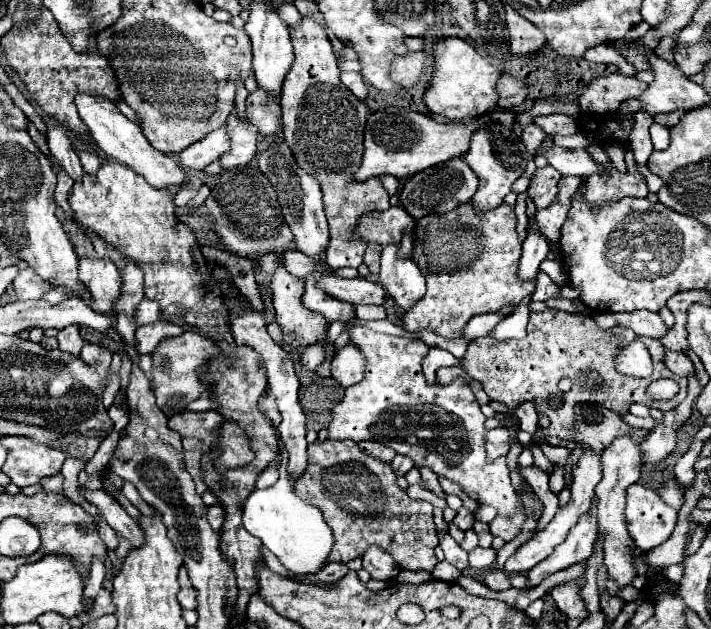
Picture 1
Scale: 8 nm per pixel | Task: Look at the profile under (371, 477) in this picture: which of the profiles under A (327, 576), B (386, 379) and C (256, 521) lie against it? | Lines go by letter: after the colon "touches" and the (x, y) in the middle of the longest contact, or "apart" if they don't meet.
A: touches (338, 561)
B: touches (343, 439)
C: touches (323, 520)

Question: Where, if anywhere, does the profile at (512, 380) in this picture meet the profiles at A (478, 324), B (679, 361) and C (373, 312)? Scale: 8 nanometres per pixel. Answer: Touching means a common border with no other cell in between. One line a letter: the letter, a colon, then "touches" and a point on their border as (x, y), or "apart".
A: touches (479, 337)
B: touches (671, 370)
C: apart

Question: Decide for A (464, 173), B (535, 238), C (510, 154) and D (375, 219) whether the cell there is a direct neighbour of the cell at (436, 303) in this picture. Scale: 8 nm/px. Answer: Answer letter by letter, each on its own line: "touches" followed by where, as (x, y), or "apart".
A: touches (443, 213)
B: touches (518, 266)
C: touches (485, 211)
D: touches (414, 228)

